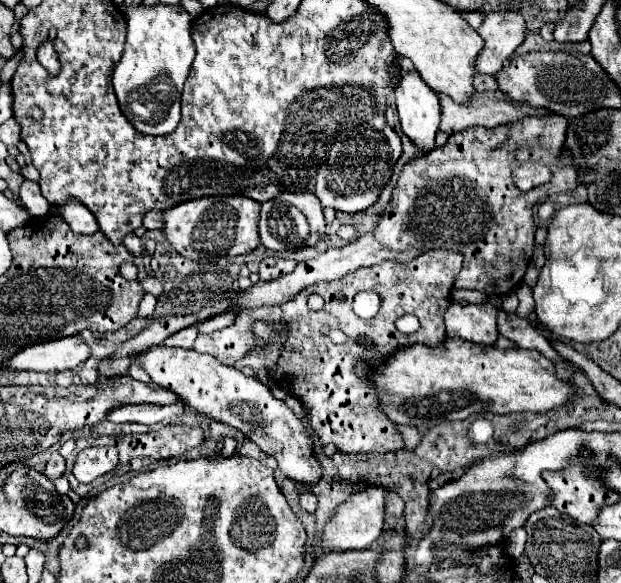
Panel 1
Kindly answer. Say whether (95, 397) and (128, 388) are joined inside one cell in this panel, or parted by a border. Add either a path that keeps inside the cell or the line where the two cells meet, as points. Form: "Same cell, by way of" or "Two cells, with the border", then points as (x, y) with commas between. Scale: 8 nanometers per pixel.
Same cell, by way of (111, 397)

